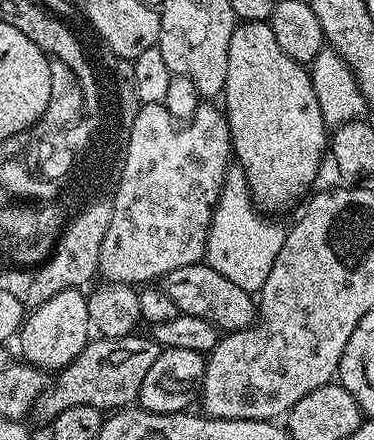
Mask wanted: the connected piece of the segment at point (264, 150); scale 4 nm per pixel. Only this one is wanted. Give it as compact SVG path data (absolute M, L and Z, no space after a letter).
M239 21L228 45L228 72L224 91L224 113L230 129L230 148L237 165L246 174L254 205L263 212L286 210L297 198L307 197L306 189L318 178L322 157L328 154L328 127L309 69L280 49L269 21Z

